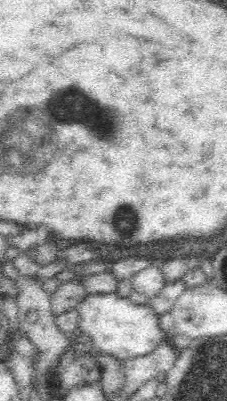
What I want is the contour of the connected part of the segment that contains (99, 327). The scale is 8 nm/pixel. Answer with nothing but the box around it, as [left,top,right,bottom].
[74,292,166,361]

